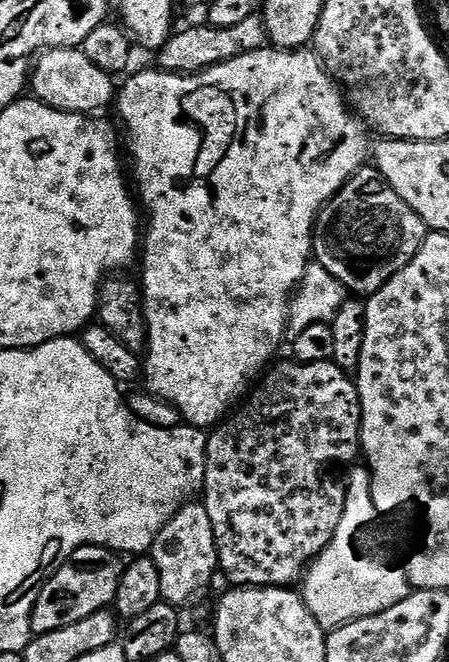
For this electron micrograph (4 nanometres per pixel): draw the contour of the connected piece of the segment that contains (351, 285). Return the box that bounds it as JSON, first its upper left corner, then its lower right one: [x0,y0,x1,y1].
[312,166,430,298]

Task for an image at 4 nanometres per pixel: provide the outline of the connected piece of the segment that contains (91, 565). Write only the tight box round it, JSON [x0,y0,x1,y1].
[31,544,121,636]

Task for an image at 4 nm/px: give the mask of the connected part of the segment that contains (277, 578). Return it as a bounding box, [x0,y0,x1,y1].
[202,360,362,588]

